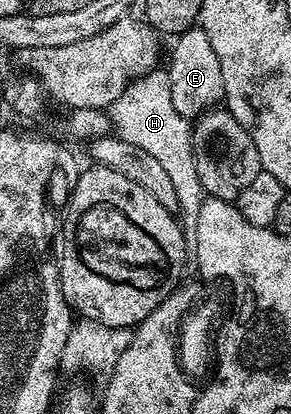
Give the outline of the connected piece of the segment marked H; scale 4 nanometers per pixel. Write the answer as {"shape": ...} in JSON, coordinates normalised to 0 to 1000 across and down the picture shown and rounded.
{"shape":[[[543,164],[454,193],[381,251],[375,278],[405,333],[481,353],[564,403],[595,437],[625,543],[667,548],[704,466],[674,411],[656,300],[639,283],[608,275],[570,167]]]}

